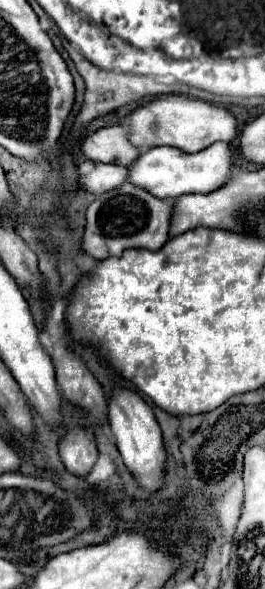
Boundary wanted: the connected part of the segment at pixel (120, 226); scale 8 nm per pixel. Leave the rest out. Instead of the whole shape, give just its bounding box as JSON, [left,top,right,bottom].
[80,182,170,260]

